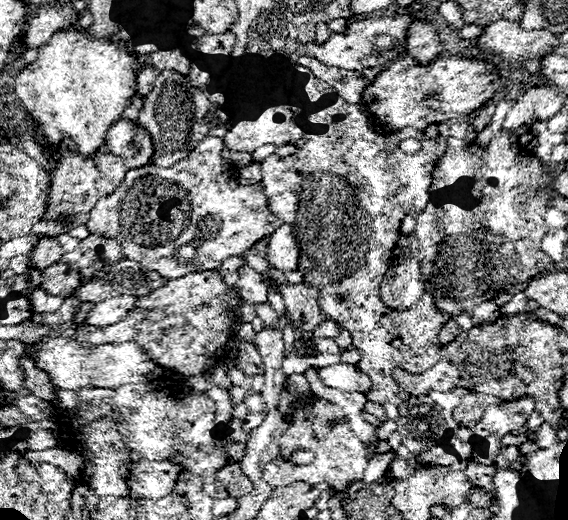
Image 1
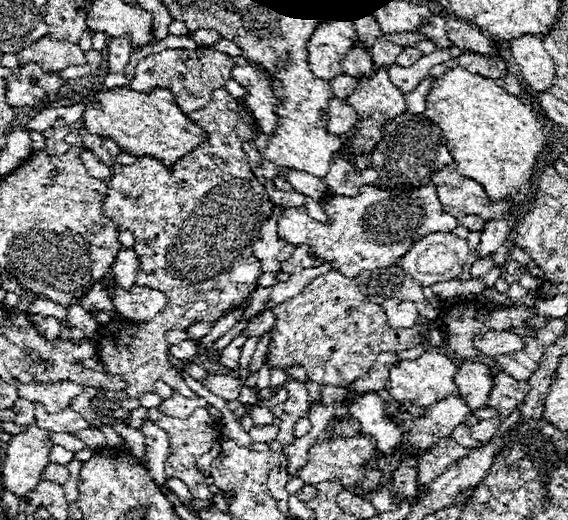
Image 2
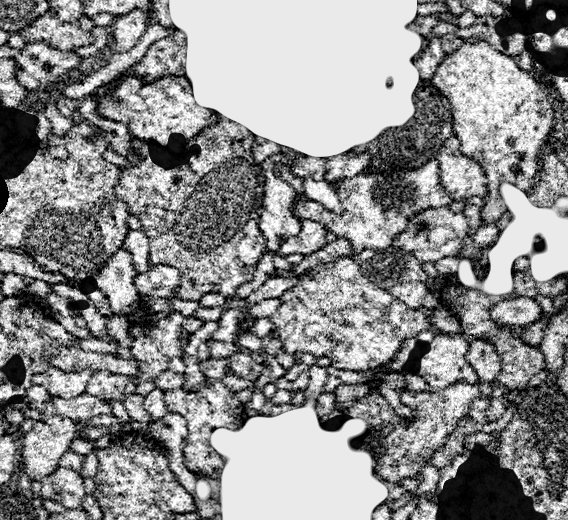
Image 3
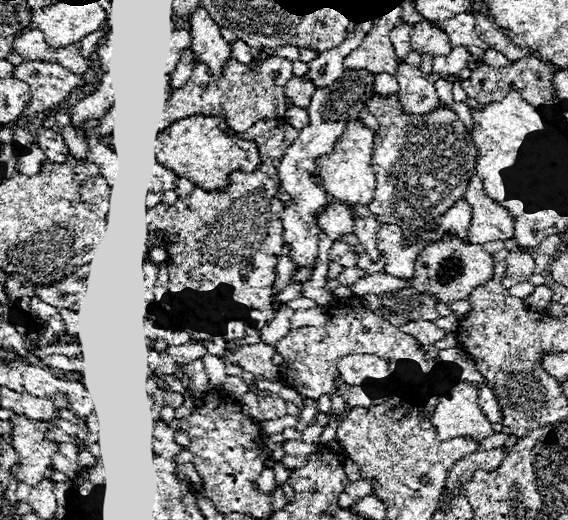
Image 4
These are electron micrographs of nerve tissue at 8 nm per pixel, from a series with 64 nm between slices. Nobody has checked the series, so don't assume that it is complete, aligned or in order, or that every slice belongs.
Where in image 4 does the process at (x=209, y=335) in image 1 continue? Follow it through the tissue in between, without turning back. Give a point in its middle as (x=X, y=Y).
(x=309, y=354)

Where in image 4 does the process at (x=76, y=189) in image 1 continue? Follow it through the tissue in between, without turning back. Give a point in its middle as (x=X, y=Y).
(x=491, y=221)

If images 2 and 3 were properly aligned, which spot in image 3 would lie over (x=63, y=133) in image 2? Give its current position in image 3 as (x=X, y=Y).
(x=69, y=112)

